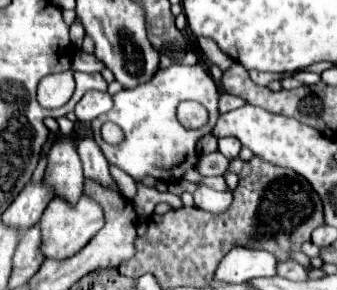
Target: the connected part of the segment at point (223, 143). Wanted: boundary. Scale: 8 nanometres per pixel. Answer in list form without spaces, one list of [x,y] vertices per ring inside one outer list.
[[[220,138],[220,140],[218,140],[218,150],[220,150],[226,158],[230,158],[230,160],[238,156],[240,148],[242,148],[242,144],[240,144],[238,138]]]

